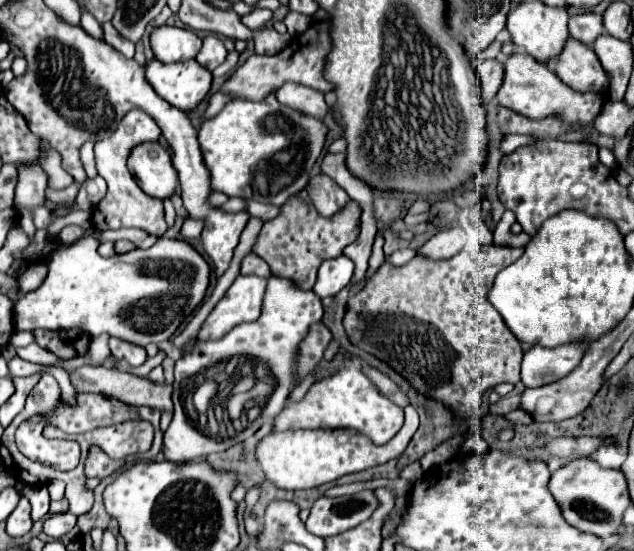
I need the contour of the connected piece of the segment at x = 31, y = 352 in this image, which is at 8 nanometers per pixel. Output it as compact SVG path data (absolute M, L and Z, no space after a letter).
M30 344L26 348L18 348L18 356L28 360L28 362L32 362L32 364L46 364L48 366L48 364L56 364L58 362L56 354L40 348L38 344Z

